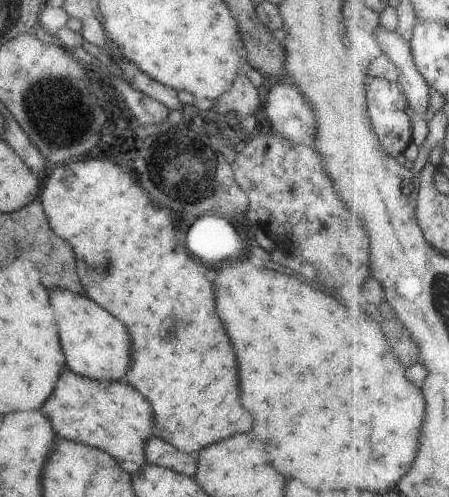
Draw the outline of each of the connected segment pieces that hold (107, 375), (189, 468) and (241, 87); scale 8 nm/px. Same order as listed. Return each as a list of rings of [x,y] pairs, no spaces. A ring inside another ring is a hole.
[[[53,288],[48,289],[50,292],[50,304],[54,308],[54,316],[58,322],[58,336],[62,344],[62,352],[66,357],[66,366],[74,372],[87,376],[88,378],[122,381],[124,380],[126,370],[130,370],[130,336],[120,320],[116,320],[105,308],[96,304],[90,297],[80,293],[73,293],[70,289]]]
[[[156,435],[147,438],[143,451],[146,462],[150,464],[169,468],[189,477],[193,477],[196,472],[196,454],[183,453]]]
[[[238,75],[231,84],[231,90],[217,98],[213,109],[224,114],[232,110],[244,117],[262,109],[263,103],[263,89],[254,86],[247,75]]]

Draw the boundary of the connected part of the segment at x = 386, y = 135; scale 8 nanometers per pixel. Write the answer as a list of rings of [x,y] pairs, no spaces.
[[[368,78],[369,107],[373,125],[387,151],[396,158],[403,155],[414,138],[414,124],[406,110],[406,94],[402,84],[388,78]]]

